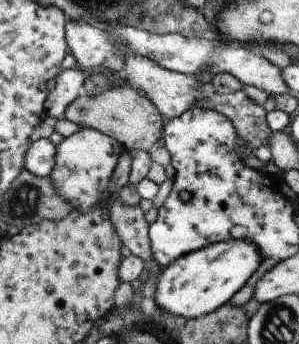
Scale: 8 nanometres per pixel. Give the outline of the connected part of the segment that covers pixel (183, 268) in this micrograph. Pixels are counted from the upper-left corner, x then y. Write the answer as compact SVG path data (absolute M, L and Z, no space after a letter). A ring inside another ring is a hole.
M249 240L219 242L188 253L167 267L162 266L156 287L156 302L170 314L197 319L230 303L231 298L251 279L263 261L262 253Z

